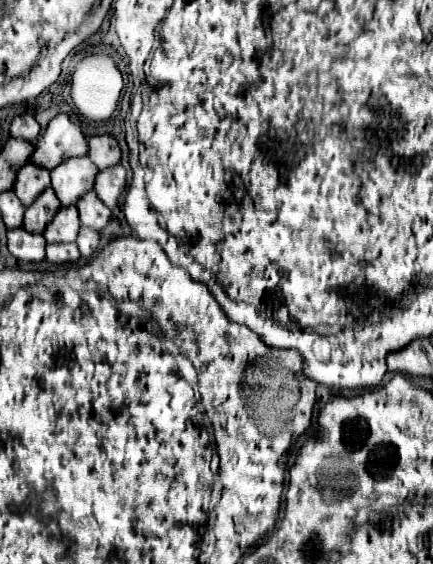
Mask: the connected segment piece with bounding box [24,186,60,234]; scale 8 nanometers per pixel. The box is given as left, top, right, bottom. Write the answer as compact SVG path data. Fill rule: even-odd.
M48 186L32 202L32 206L26 208L26 212L24 212L24 228L28 232L40 232L42 234L44 224L48 224L48 220L52 220L52 216L56 214L56 208L60 208L60 200L56 198L54 190Z

